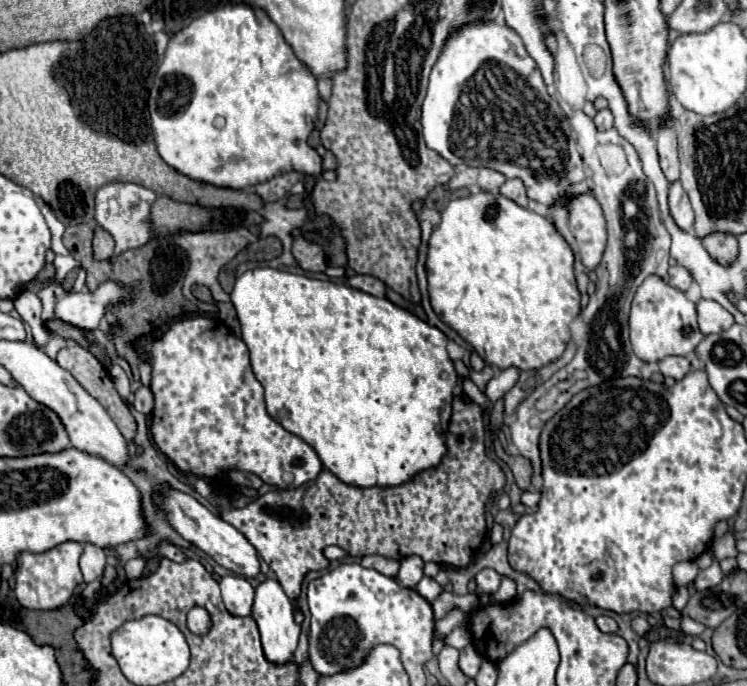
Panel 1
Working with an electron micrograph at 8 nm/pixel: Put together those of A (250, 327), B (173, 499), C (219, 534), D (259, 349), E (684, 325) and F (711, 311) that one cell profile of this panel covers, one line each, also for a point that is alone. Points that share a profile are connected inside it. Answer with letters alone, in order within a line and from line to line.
A D
B C
E
F

